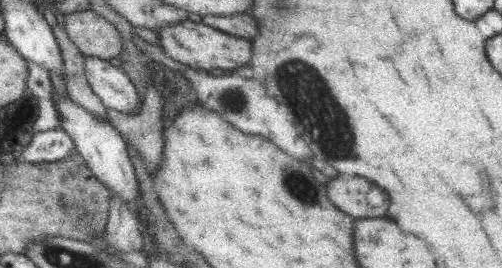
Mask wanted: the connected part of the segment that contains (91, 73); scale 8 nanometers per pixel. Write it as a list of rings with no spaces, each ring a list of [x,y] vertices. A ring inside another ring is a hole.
[[[86,56],[84,59],[84,74],[92,92],[101,100],[104,107],[131,115],[130,111],[137,105],[138,95],[131,80],[117,66],[109,64],[108,60]]]

